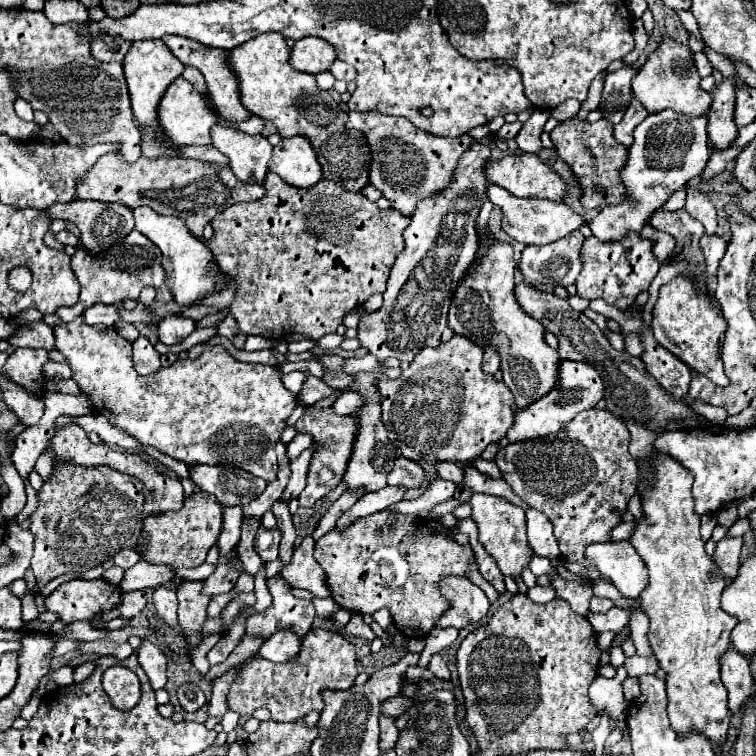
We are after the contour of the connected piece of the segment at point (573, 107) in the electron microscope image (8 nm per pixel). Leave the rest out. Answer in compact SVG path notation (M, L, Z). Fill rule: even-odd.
M567 100L567 102L559 104L559 106L551 112L551 116L557 118L559 122L563 122L563 120L571 120L577 112L579 112L579 102L575 102L575 100Z

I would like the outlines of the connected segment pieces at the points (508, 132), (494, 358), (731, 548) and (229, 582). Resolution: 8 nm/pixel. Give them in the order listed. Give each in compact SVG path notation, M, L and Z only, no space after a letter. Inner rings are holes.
M519 120L513 122L513 124L503 124L503 126L495 132L495 136L497 136L497 138L505 138L505 140L507 140L507 138L515 138L515 136L519 134L521 126L523 126L523 124L521 124Z
M489 346L485 352L485 360L483 360L483 370L487 374L495 374L499 370L499 354L495 350L495 346Z
M725 536L717 542L715 550L715 564L719 570L727 576L727 580L733 580L739 570L739 554L743 546L743 536Z
M219 564L215 568L215 572L207 580L203 580L203 592L207 596L215 596L215 594L229 592L235 586L237 576L239 574L235 574L235 572L229 570L229 564Z

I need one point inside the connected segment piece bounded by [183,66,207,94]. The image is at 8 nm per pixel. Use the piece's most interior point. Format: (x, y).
(193, 75)

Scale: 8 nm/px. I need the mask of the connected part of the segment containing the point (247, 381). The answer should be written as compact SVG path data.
M77 316L69 324L55 328L55 348L67 358L73 370L73 380L81 392L87 394L99 412L105 412L109 422L133 436L143 446L153 446L163 454L193 464L225 464L239 466L267 482L277 478L277 454L275 442L281 438L287 418L297 406L297 396L291 394L283 382L281 372L265 364L247 364L229 356L221 346L205 350L199 358L177 360L169 368L161 368L157 374L139 376L131 360L131 344L121 338L113 328L87 326L83 316Z

